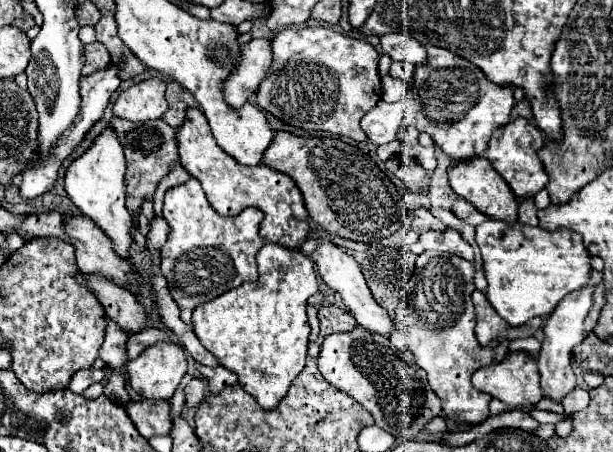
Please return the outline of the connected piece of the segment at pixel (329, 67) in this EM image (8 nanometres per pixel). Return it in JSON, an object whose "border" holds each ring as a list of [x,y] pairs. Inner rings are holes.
{"border":[[[294,26],[272,38],[272,70],[256,90],[256,104],[284,124],[330,132],[364,142],[360,118],[376,106],[382,96],[378,76],[378,52],[364,40],[344,36],[328,28]]]}

